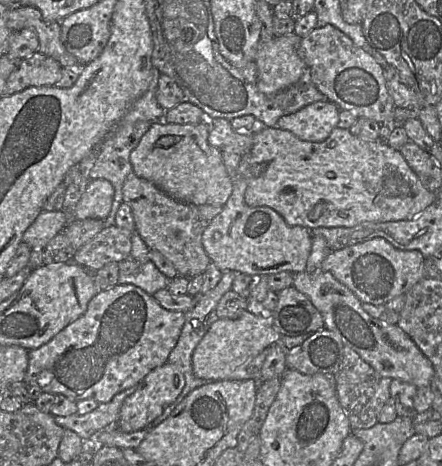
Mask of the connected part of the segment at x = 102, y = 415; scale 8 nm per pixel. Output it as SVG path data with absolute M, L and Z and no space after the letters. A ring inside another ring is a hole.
M132 387L115 395L108 403L99 404L98 407L87 414L70 416L54 416L56 423L64 429L74 431L84 440L98 431L104 429L117 429L114 427L124 400L130 396L136 387Z

